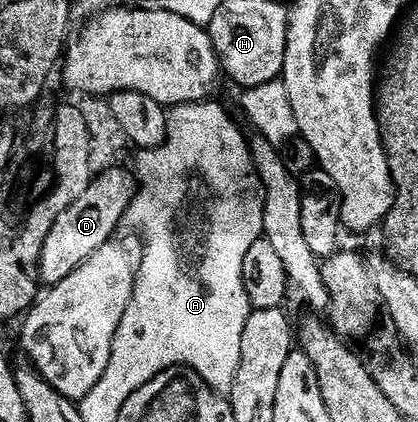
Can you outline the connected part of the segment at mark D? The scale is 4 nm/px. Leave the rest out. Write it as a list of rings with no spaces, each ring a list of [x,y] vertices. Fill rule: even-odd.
[[[120,166],[96,175],[88,190],[57,218],[52,230],[47,232],[39,259],[39,278],[44,285],[50,286],[61,282],[61,278],[69,278],[69,274],[73,274],[73,270],[77,270],[77,266],[81,266],[81,262],[89,258],[89,254],[111,243],[137,190],[134,175],[130,175],[125,169],[126,167]]]

